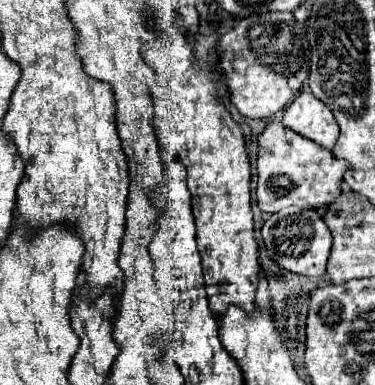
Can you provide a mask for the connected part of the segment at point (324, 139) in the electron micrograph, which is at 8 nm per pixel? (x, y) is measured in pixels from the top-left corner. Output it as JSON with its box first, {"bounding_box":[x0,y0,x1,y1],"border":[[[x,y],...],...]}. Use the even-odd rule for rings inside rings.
{"bounding_box":[283,91,339,149],"border":[[[305,91],[293,99],[283,115],[283,125],[325,149],[333,149],[337,143],[339,125],[331,109],[313,93]]]}

